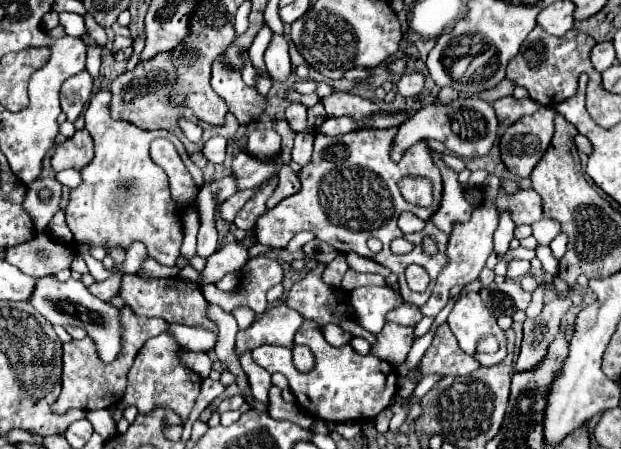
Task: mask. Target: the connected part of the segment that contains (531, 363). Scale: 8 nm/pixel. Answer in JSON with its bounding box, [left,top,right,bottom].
[516,296,572,372]

